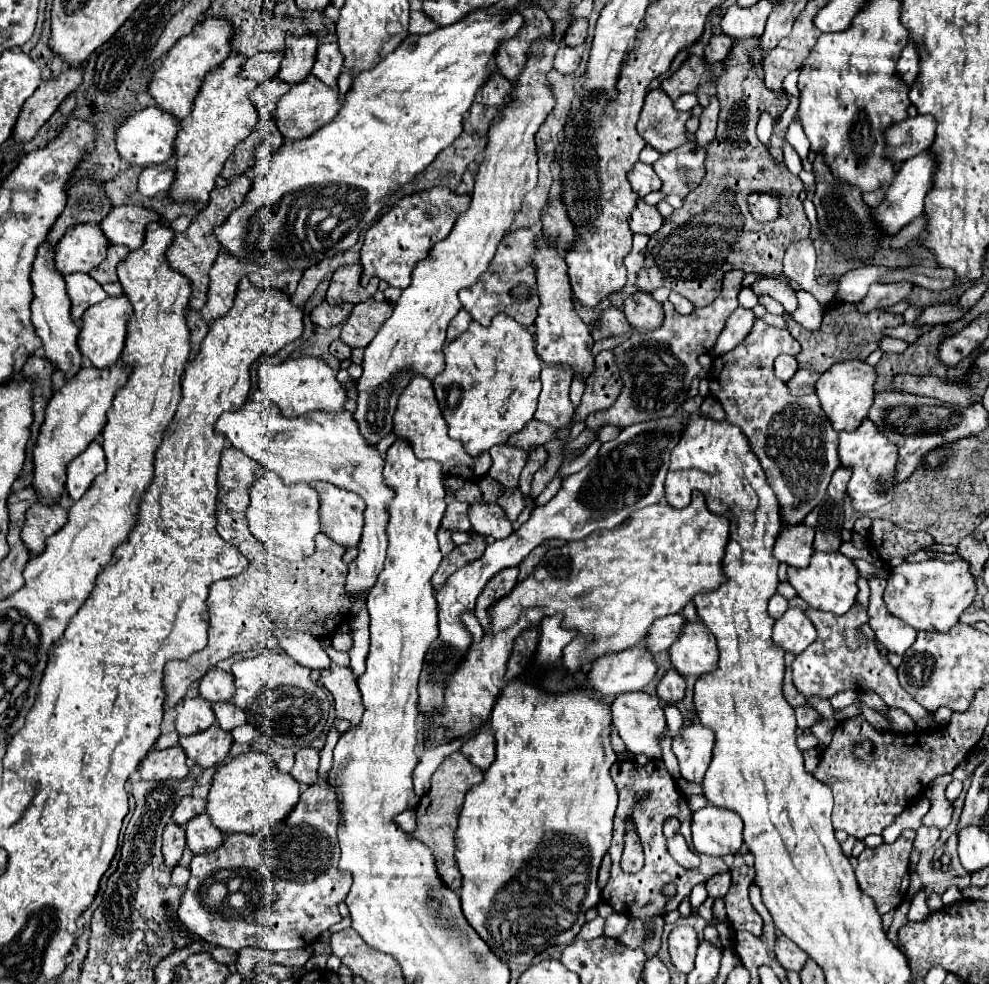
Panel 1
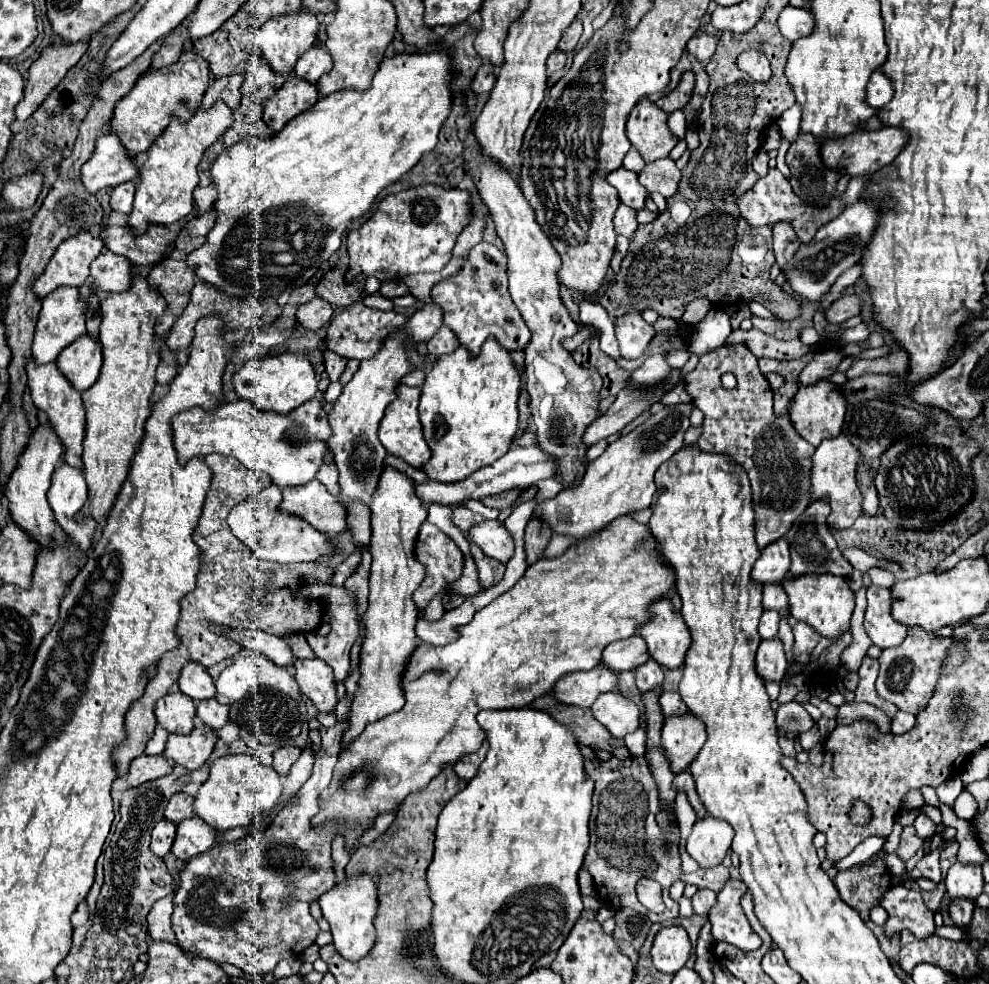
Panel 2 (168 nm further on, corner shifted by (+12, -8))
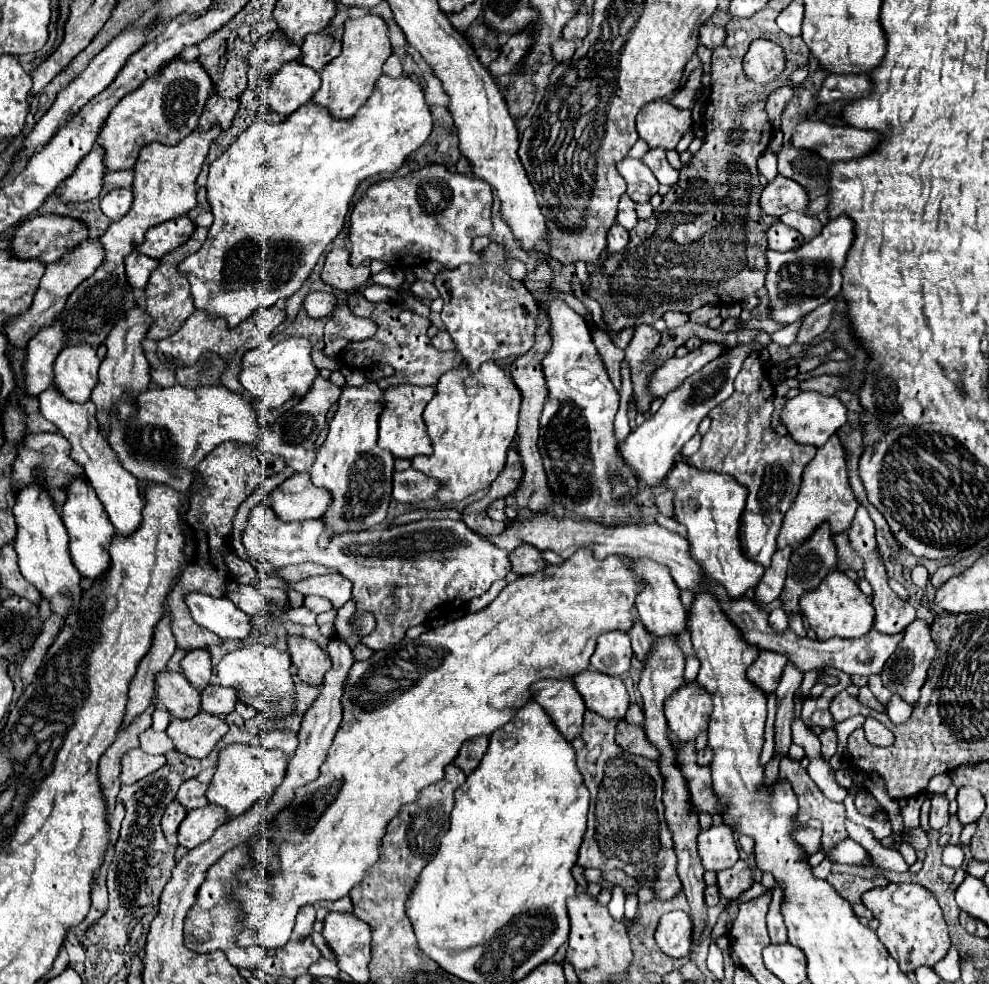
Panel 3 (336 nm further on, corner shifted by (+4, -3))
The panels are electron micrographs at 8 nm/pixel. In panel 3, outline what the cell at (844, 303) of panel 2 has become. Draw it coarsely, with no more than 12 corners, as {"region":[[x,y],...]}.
{"region":[[835,300],[803,318],[799,344],[809,344],[829,326]]}

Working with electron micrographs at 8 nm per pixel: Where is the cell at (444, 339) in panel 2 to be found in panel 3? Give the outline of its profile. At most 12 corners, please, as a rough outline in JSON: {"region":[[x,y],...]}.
{"region":[[445,330],[431,338],[437,350],[455,350]]}

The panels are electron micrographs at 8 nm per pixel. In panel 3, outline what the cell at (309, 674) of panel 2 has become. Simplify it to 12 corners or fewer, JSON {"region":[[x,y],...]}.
{"region":[[287,636],[299,680],[321,686],[327,652],[303,636]]}

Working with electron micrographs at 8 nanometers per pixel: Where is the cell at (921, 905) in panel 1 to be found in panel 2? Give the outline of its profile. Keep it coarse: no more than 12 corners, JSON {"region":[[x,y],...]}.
{"region":[[942,925],[934,934],[954,941],[965,939],[960,928]]}

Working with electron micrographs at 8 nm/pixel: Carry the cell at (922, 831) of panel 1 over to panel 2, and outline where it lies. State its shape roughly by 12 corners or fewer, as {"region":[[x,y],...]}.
{"region":[[917,815],[913,827],[921,841],[931,839],[937,831],[927,815]]}

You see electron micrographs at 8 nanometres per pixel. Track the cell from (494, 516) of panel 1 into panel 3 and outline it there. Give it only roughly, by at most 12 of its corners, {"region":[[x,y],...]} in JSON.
{"region":[[529,544],[511,552],[517,574],[535,574],[547,562]]}

